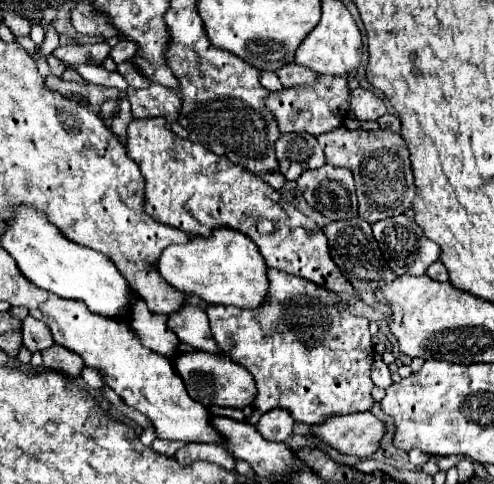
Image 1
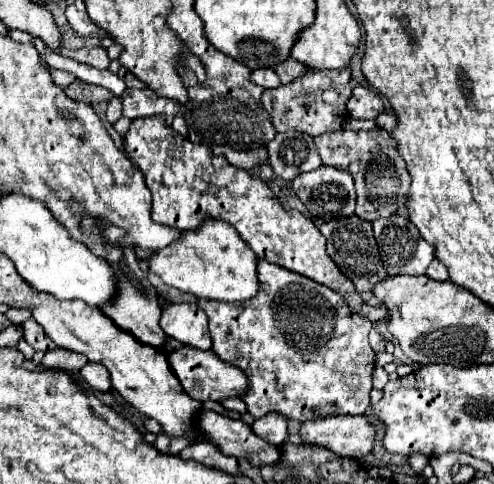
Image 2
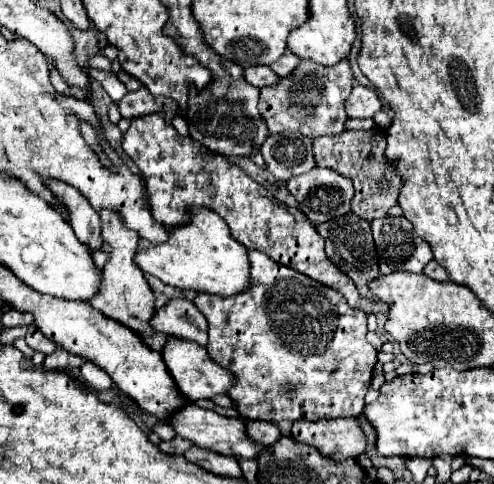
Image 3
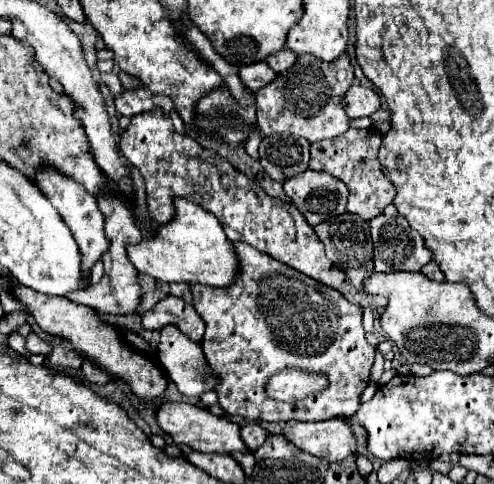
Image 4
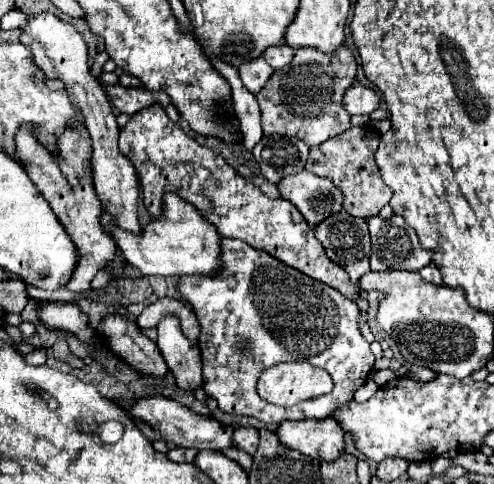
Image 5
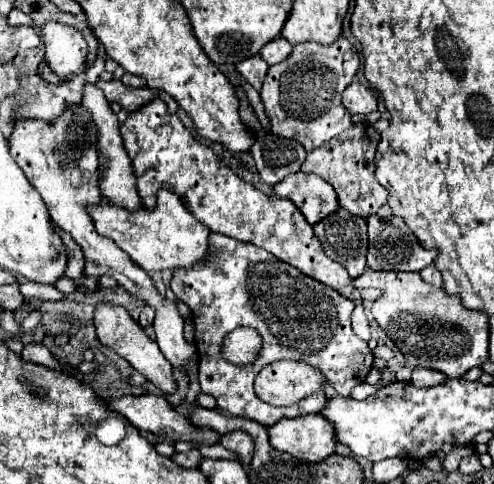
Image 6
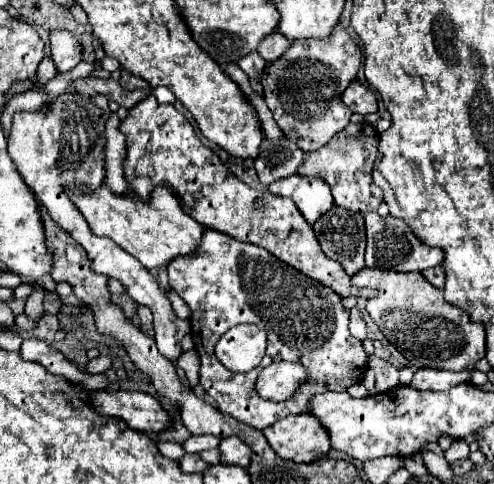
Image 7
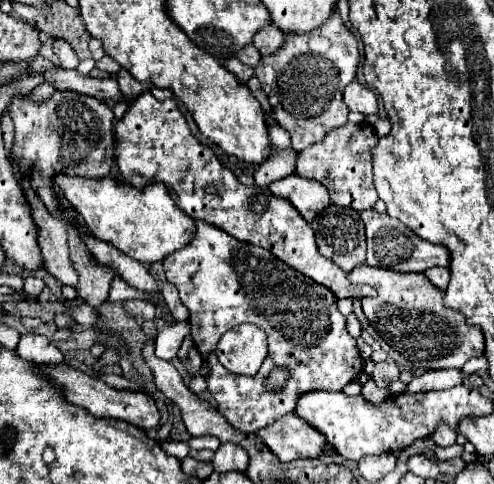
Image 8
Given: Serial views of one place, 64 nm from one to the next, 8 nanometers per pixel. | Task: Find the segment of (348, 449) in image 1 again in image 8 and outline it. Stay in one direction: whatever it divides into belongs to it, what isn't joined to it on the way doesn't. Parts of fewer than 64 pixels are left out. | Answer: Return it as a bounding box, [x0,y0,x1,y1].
[256,412,324,462]

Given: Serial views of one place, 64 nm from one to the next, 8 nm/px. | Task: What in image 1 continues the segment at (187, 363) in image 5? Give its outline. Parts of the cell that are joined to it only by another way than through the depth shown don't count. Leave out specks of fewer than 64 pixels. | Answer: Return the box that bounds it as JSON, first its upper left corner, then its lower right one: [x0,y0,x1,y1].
[174,352,256,408]

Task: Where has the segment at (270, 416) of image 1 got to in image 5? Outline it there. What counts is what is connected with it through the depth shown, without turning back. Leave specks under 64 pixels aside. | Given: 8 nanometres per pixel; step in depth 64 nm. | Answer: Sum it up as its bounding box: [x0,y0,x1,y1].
[234,426,258,456]

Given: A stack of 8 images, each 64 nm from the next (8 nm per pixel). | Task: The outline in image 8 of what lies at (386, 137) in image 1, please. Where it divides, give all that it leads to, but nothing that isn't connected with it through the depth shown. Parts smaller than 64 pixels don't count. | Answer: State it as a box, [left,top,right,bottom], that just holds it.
[296,122,378,212]

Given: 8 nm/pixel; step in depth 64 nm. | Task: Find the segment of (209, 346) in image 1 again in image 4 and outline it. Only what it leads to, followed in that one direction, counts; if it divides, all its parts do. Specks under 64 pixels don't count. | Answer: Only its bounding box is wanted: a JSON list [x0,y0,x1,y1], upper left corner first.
[142,296,204,342]

